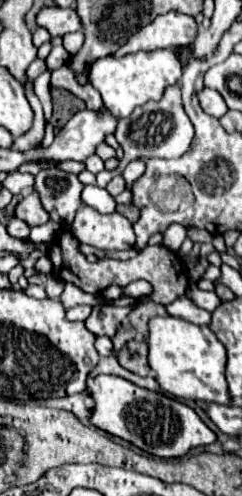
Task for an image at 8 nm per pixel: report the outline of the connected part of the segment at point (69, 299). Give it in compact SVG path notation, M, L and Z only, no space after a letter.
M66 283L66 287L60 295L60 301L64 303L64 307L74 307L74 305L80 305L80 303L86 303L86 305L102 305L102 301L98 297L92 297L88 293L82 293L76 285L72 283Z

